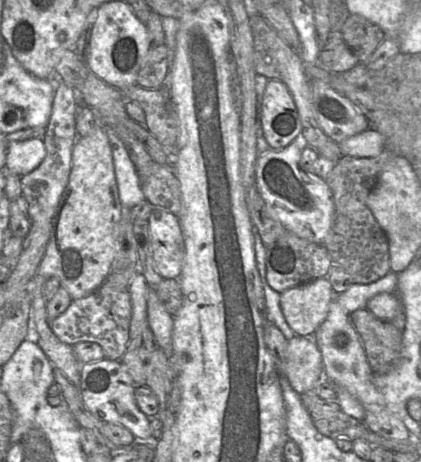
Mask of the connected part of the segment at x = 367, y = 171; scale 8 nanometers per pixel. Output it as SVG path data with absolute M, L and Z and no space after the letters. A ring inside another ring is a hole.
M387 146L375 157L342 155L325 179L333 196L334 216L324 245L333 264L343 267L353 283L372 283L391 271L388 238L367 206L366 200L380 173L395 155L399 154Z

